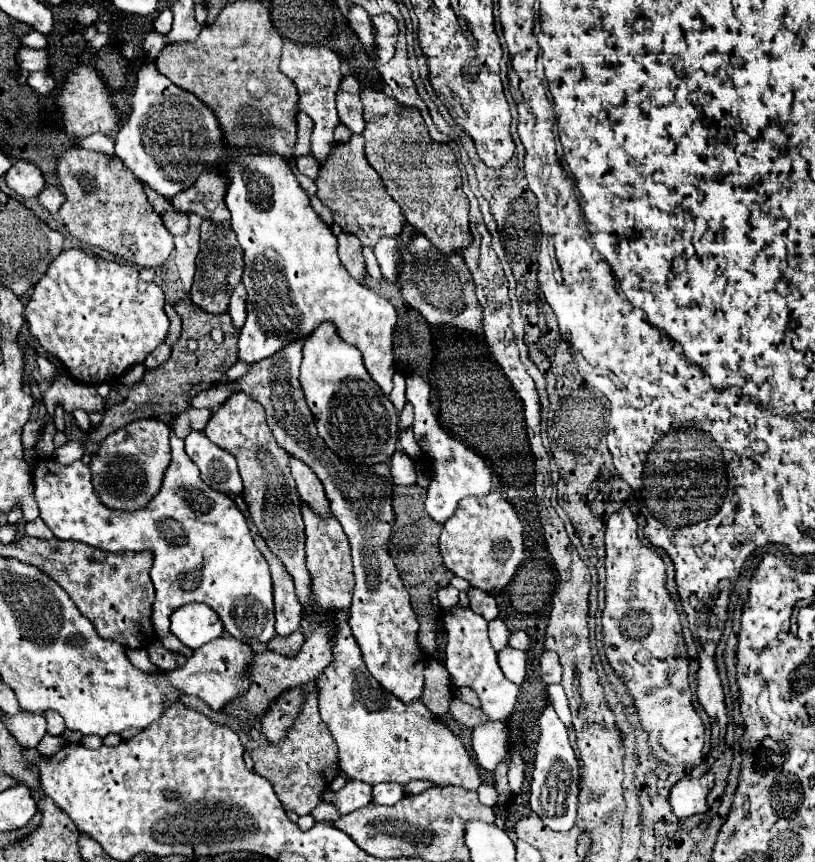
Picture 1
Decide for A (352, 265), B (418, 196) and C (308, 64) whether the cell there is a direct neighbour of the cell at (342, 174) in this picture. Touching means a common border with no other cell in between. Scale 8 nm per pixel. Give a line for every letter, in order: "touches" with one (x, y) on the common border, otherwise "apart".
A: touches (355, 237)
B: touches (383, 181)
C: touches (329, 153)

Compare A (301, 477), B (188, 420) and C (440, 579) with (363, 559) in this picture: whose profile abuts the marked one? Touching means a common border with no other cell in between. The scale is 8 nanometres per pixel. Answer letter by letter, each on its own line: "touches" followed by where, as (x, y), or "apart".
A: touches (317, 477)
B: touches (202, 407)
C: touches (401, 578)

